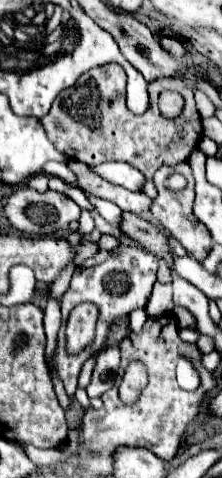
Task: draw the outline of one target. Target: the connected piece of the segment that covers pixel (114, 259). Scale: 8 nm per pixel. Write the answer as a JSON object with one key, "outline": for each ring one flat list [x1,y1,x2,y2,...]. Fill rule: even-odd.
{"outline":[[122,245,118,249,112,249,112,251,100,251,96,257,88,259,82,267,78,267,74,271,72,281,70,281,70,287,68,287,68,291,60,299,62,327,60,327,58,337,56,337,56,353,54,353,54,369,56,369,58,377,60,377,60,381,64,383,64,389,68,393,68,397,74,397,76,381,78,381,78,375,80,375,82,365,92,355,96,355,98,351,104,349,104,345,106,345,106,341,110,337,112,325,118,319,128,317,134,309,144,309,146,307,148,297,150,297,150,291,152,291,152,285,156,283,156,269,158,269,156,255,152,255,152,253,148,253,146,249,140,249,140,247],[84,301,92,301,100,309,100,317,98,317,98,323,96,323,96,339,80,355,68,355,64,351,64,327,66,327,66,321,68,321,70,311,78,303,84,303]]}

